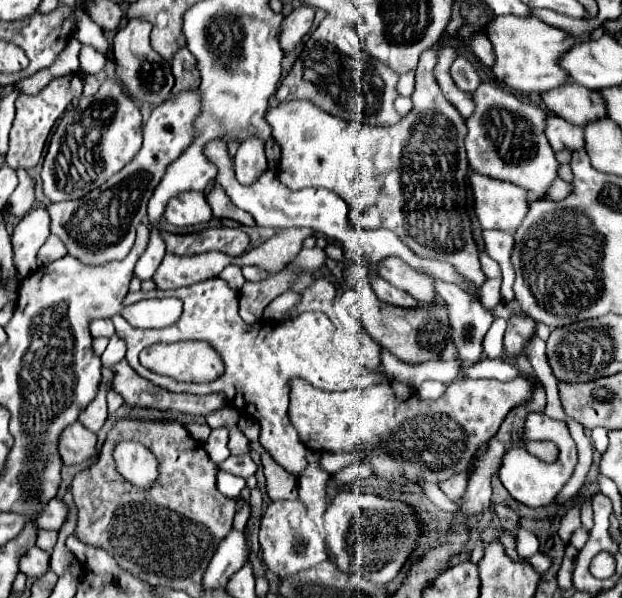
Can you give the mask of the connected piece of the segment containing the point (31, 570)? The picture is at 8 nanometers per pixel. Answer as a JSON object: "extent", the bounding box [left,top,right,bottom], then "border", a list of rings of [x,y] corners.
{"extent":[19,547,49,579],"border":[[[31,547],[19,561],[19,571],[33,579],[41,577],[47,569],[49,569],[49,553],[39,547]]]}

